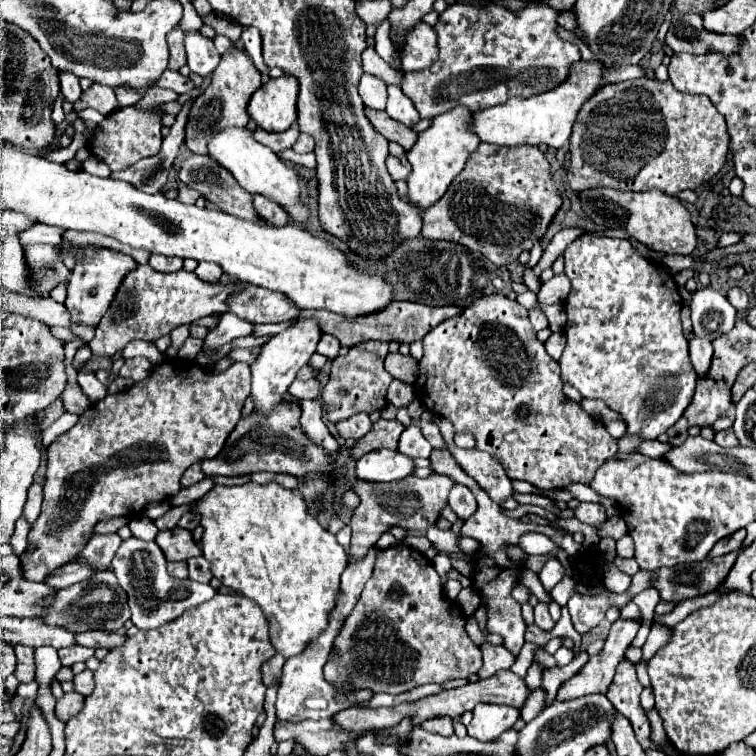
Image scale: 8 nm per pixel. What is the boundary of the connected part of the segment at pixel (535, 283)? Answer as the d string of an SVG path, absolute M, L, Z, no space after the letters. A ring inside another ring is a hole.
M525 267L523 279L525 285L530 291L536 294L539 292L542 282L532 269Z

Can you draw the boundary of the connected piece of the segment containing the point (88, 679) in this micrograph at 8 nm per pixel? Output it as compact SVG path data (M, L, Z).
M84 670L82 674L74 676L74 692L88 696L94 690L94 678L92 678L92 670Z

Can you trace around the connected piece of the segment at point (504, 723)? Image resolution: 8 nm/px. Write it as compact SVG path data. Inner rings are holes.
M480 704L472 710L474 718L468 724L468 736L476 740L494 740L504 730L512 728L520 712L504 704Z

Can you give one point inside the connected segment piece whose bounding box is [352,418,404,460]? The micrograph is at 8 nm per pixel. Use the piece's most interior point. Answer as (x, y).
(385, 433)

